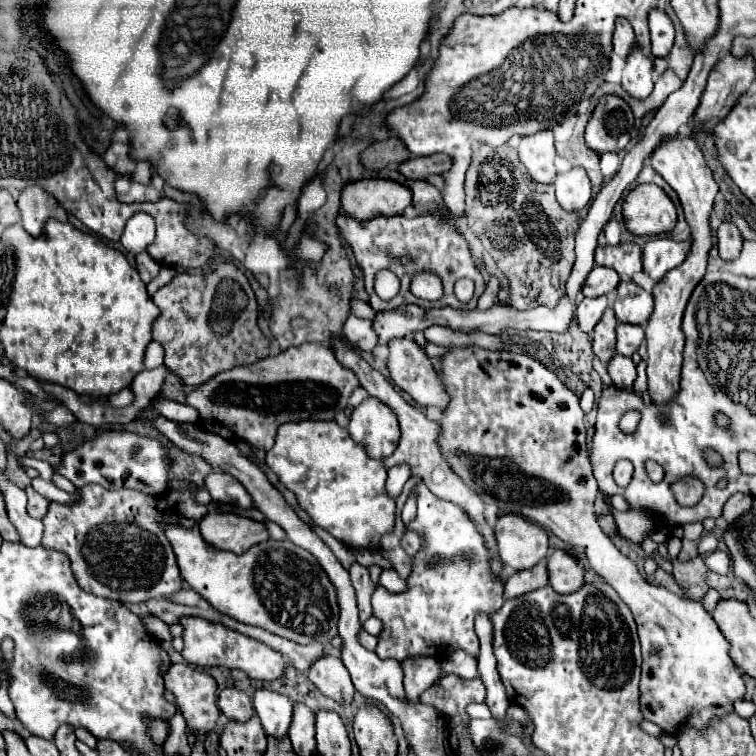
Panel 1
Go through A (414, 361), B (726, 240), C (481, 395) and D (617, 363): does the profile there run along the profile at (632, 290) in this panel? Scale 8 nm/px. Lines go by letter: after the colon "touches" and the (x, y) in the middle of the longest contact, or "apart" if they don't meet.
A: apart
B: apart
C: apart
D: apart

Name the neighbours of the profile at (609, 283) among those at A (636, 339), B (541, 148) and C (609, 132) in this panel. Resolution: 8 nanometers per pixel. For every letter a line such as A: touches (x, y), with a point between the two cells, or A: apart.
A: apart
B: apart
C: apart

